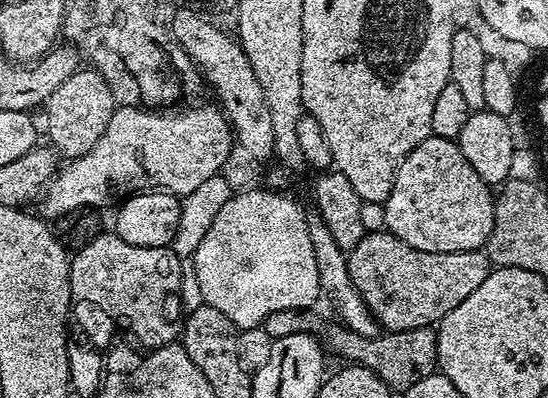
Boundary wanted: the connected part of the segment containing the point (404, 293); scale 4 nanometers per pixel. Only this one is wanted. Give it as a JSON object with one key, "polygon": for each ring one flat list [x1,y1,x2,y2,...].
{"polygon":[[386,229,366,232,363,239,357,241,355,248,347,255,347,263,349,277,356,286,357,293,364,299,365,305,384,332,404,331,438,324,449,313,453,313,453,309,457,309,457,305,461,305,465,297,472,295,493,269,491,258,487,256,486,250,429,253,421,249,413,249,413,245,405,245,405,241,401,241]]}

